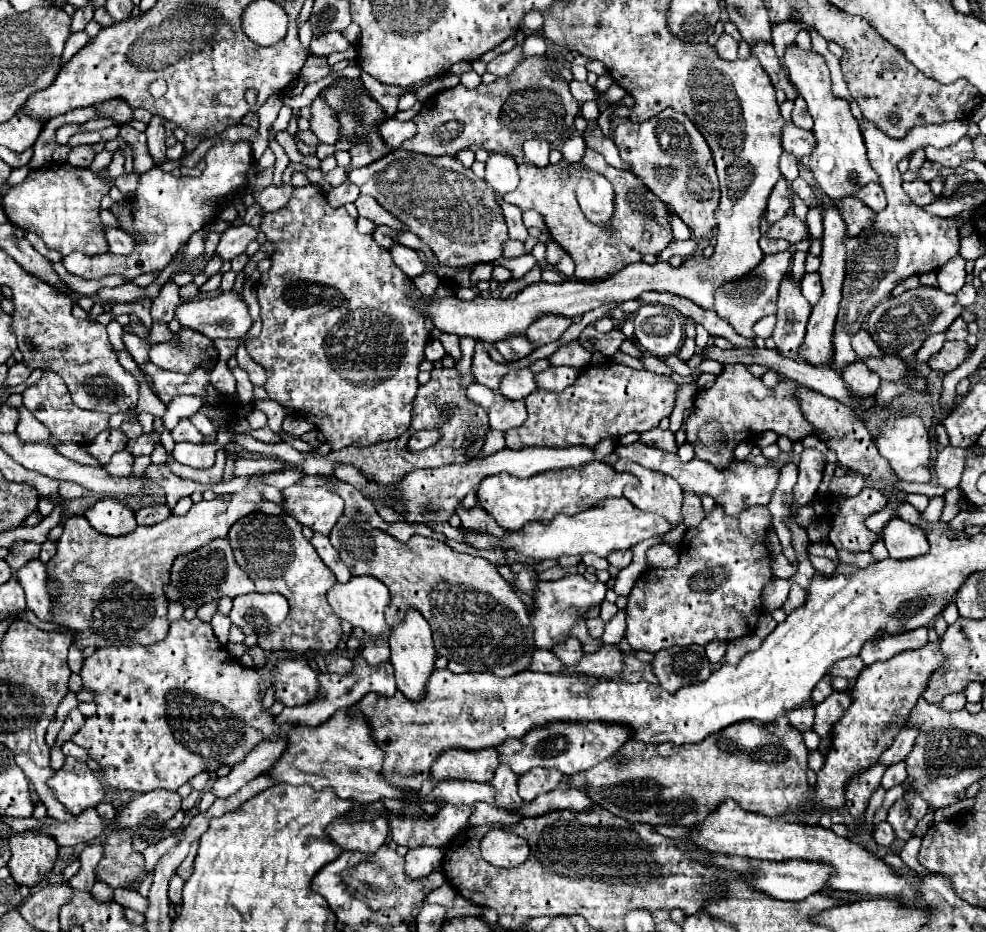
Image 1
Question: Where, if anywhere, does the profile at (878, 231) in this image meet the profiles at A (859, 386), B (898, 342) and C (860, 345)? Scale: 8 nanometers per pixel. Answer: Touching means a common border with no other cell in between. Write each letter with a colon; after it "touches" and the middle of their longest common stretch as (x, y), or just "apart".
A: touches (848, 365)
B: touches (874, 307)
C: touches (852, 345)

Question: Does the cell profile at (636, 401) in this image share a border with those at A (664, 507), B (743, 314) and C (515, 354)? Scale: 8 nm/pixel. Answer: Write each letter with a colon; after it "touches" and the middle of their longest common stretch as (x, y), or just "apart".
A: apart
B: apart
C: apart

